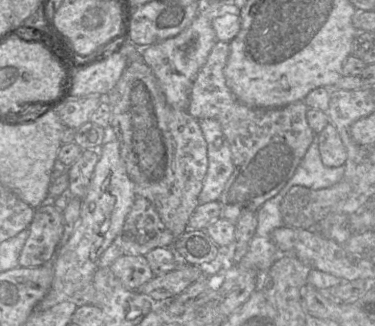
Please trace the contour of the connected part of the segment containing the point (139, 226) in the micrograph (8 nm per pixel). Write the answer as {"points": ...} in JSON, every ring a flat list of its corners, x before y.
{"points":[[136,197,121,232,101,255,98,267,109,267,124,255,146,255,157,247,172,247,174,242,152,203]]}

